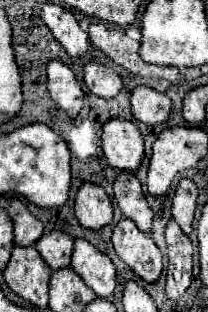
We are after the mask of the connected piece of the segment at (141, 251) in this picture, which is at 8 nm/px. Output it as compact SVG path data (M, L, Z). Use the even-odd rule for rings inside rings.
M121 219L113 227L111 245L115 253L125 261L141 279L153 283L163 271L163 257L153 239L139 231L131 219Z

